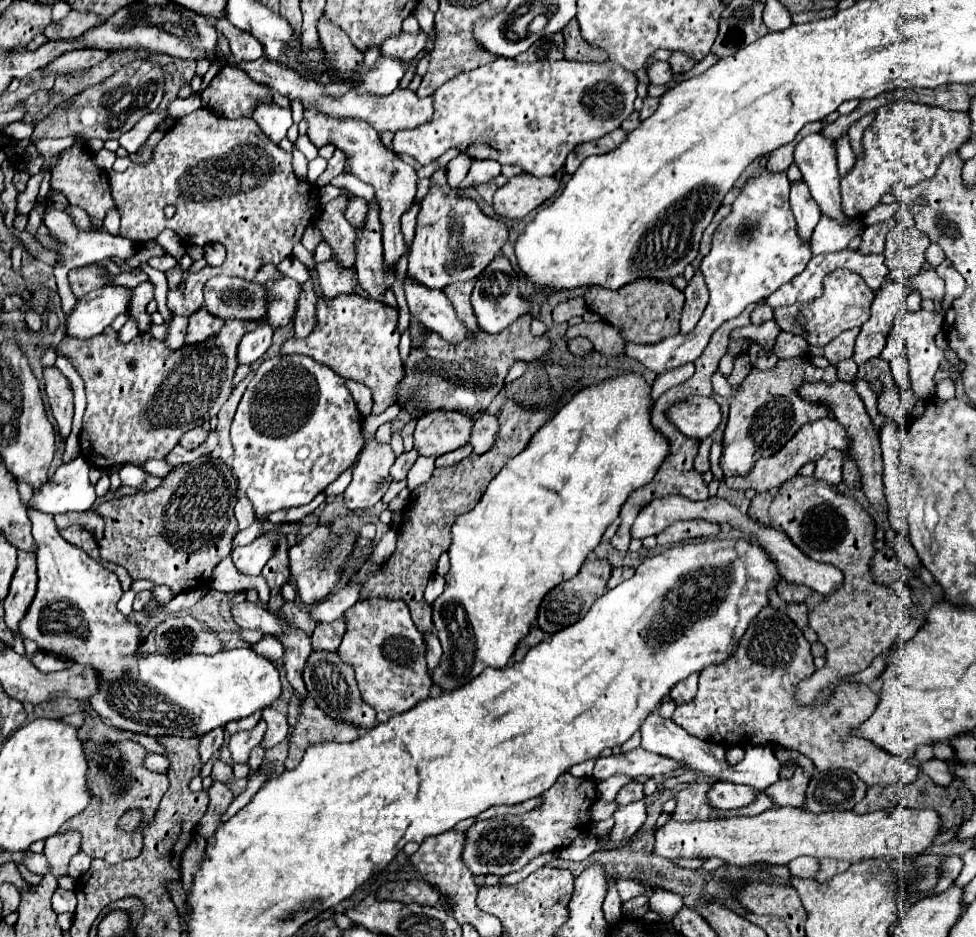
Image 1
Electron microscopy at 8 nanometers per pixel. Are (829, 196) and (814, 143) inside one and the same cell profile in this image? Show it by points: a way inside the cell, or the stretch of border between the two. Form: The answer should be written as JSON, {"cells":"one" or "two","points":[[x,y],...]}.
{"cells":"one","points":[[818,170]]}

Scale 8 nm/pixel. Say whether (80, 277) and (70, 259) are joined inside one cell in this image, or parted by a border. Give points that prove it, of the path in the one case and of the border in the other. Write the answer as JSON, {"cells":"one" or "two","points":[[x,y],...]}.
{"cells":"two","points":[[78,299],[75,298],[75,295],[71,290],[68,281],[68,273],[70,271],[73,271],[75,268],[85,267],[88,265],[103,265]]}

